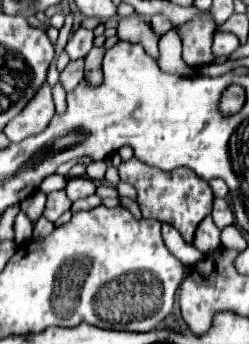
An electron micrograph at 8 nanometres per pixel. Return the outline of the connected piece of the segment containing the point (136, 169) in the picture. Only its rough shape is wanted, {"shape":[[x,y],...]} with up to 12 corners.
{"shape":[[136,157],[118,167],[142,217],[192,245],[214,195],[192,169],[164,173]]}

